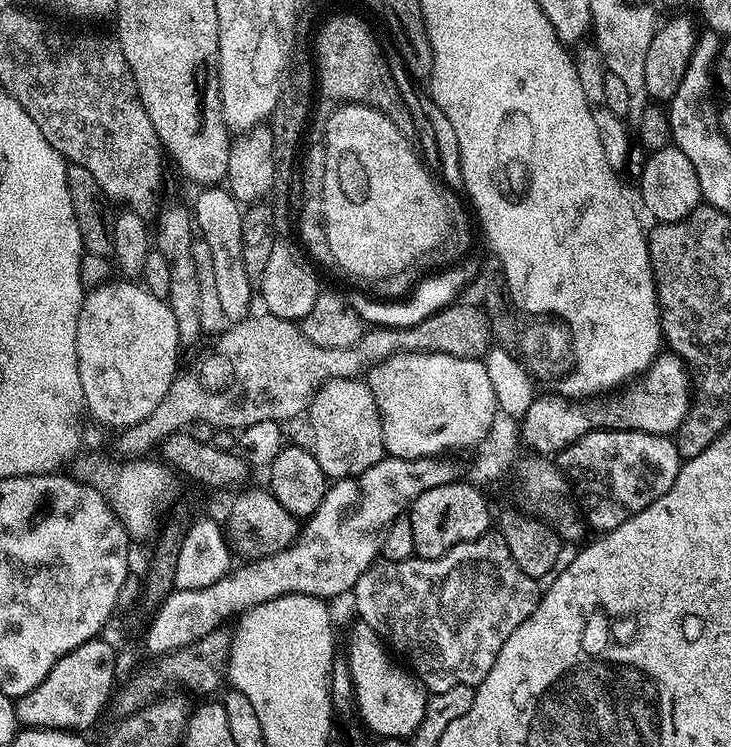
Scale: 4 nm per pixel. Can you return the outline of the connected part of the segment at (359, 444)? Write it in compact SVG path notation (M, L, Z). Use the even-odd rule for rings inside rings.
M334 378L320 385L308 405L306 424L312 433L311 447L329 481L361 476L385 459L384 435L372 389L360 378Z

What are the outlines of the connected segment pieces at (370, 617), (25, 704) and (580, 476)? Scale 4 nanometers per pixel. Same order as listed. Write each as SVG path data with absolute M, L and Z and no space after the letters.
M489 530L470 542L462 542L433 560L377 559L358 578L354 589L356 612L360 615L357 617L370 625L385 645L405 656L403 659L429 693L450 690L459 684L481 684L490 674L502 642L534 614L541 595L541 585L530 574L522 574L499 530Z
M103 638L87 640L82 642L70 654L63 656L60 661L52 667L50 674L34 686L26 695L19 697L15 701L15 710L17 721L25 729L29 728L54 728L57 730L84 730L88 728L96 719L101 719L102 713L108 706L109 700L114 689L115 662L118 655L117 649L112 649L113 645Z
M593 430L558 454L558 467L573 485L581 484L586 491L621 504L628 514L662 498L674 486L681 463L675 439L631 430Z

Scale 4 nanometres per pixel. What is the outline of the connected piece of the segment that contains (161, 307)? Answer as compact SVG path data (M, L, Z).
M112 278L97 285L85 295L78 314L78 370L82 378L82 394L86 412L100 424L123 430L142 422L162 402L166 390L178 375L176 354L181 351L178 324L168 310L168 301L154 298L139 283Z

